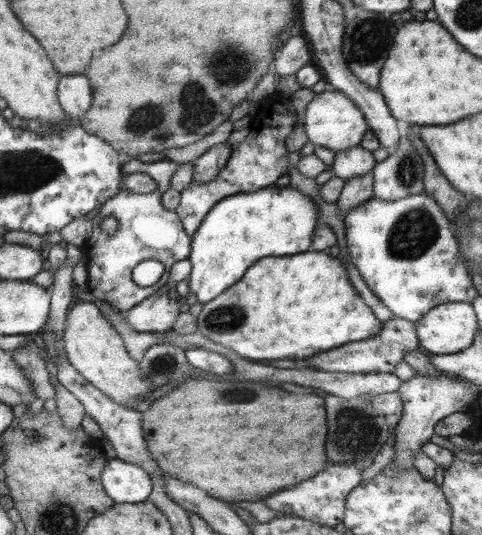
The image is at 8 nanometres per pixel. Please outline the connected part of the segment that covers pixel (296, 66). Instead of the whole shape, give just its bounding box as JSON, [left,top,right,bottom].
[273,35,312,76]

